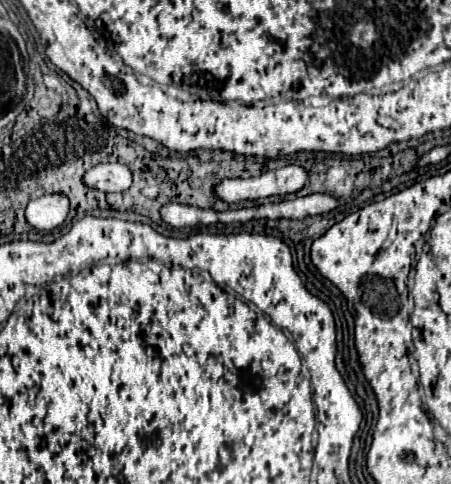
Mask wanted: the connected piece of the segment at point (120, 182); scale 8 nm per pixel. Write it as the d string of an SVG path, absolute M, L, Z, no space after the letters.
M98 164L84 174L84 180L94 180L94 188L102 192L124 192L132 186L132 172L124 164Z

